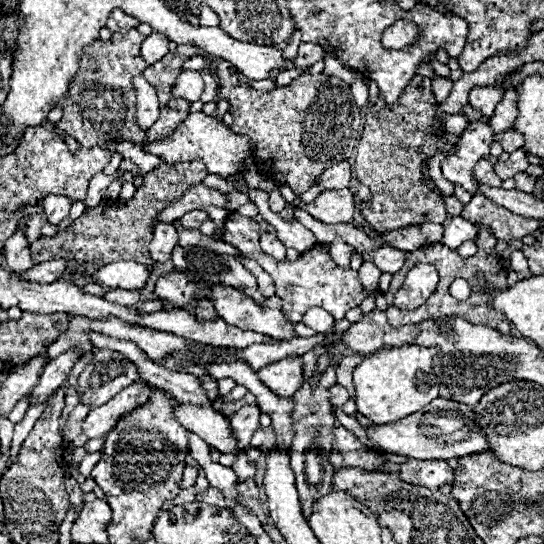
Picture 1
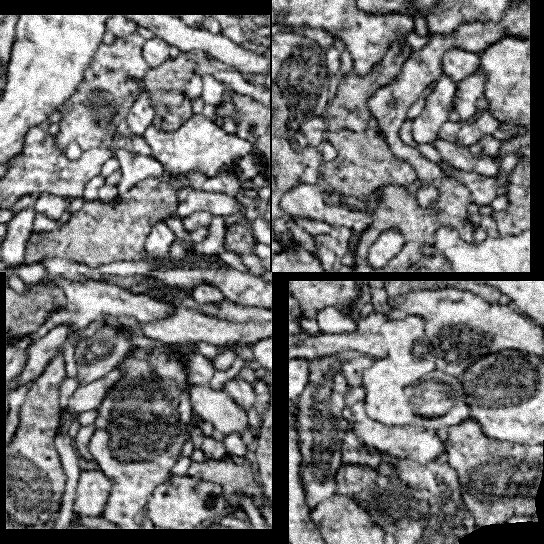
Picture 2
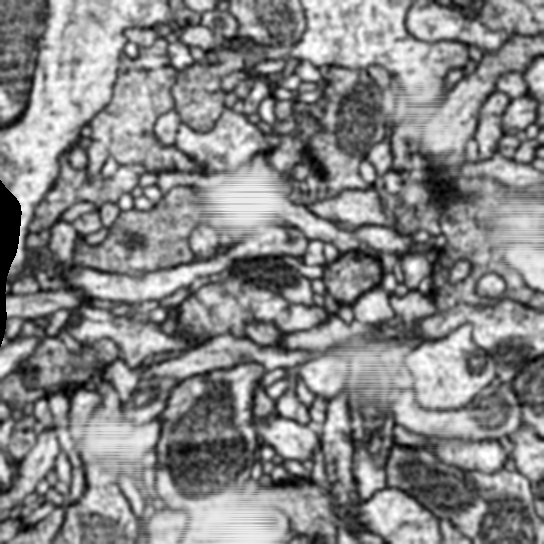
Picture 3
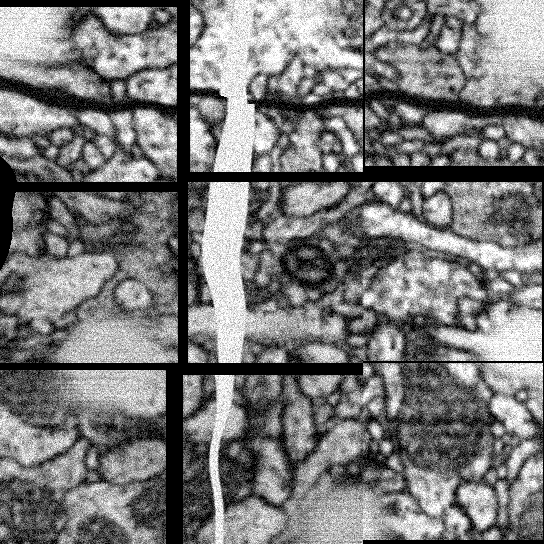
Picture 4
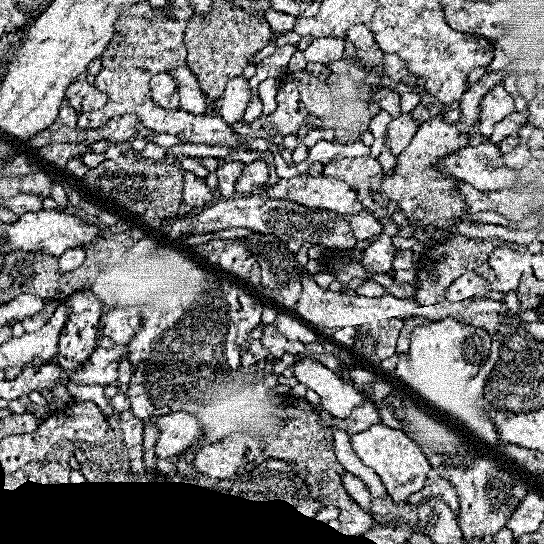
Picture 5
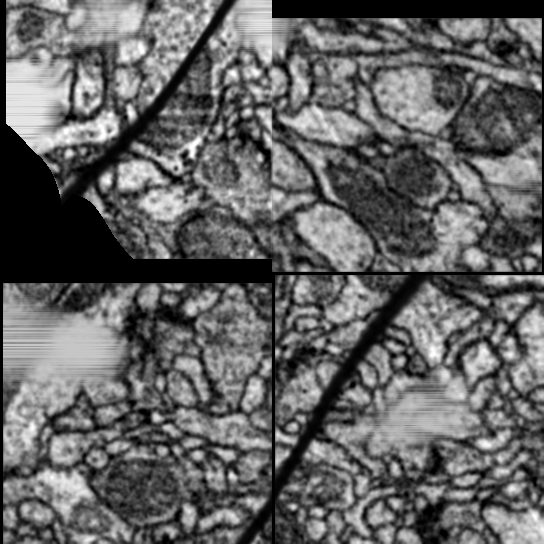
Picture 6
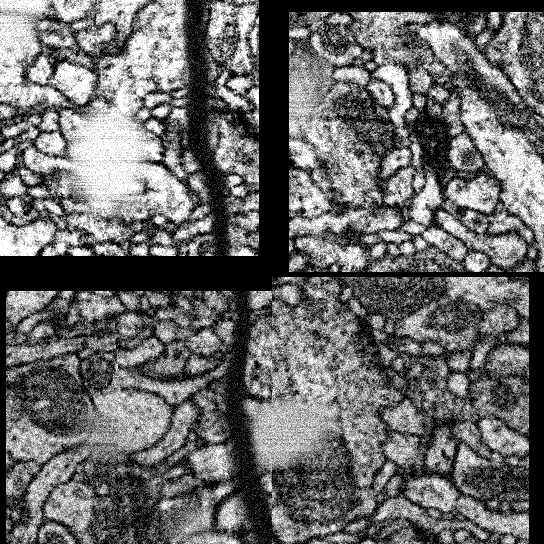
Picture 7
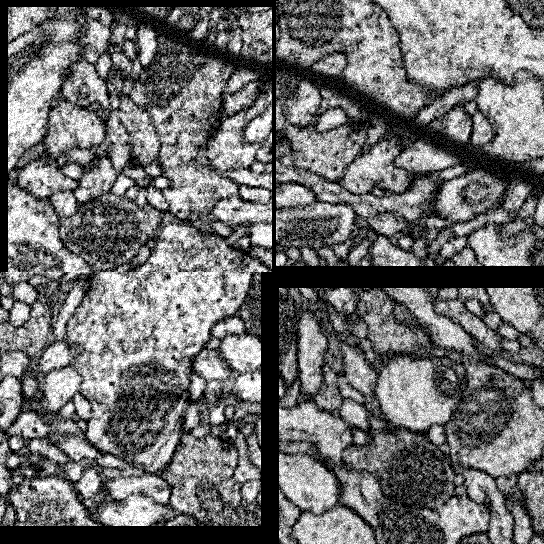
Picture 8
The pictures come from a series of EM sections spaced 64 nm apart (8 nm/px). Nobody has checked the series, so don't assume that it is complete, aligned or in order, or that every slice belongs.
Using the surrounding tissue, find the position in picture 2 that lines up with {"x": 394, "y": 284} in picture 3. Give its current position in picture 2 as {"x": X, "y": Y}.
{"x": 362, "y": 297}

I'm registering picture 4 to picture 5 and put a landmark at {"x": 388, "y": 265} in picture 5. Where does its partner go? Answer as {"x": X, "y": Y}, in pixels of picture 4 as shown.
{"x": 256, "y": 272}

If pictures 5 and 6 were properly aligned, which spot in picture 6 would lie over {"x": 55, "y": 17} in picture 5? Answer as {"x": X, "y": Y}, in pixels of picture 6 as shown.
{"x": 66, "y": 312}

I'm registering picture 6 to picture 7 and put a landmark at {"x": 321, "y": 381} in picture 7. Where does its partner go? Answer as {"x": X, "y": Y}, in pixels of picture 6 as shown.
{"x": 195, "y": 23}

